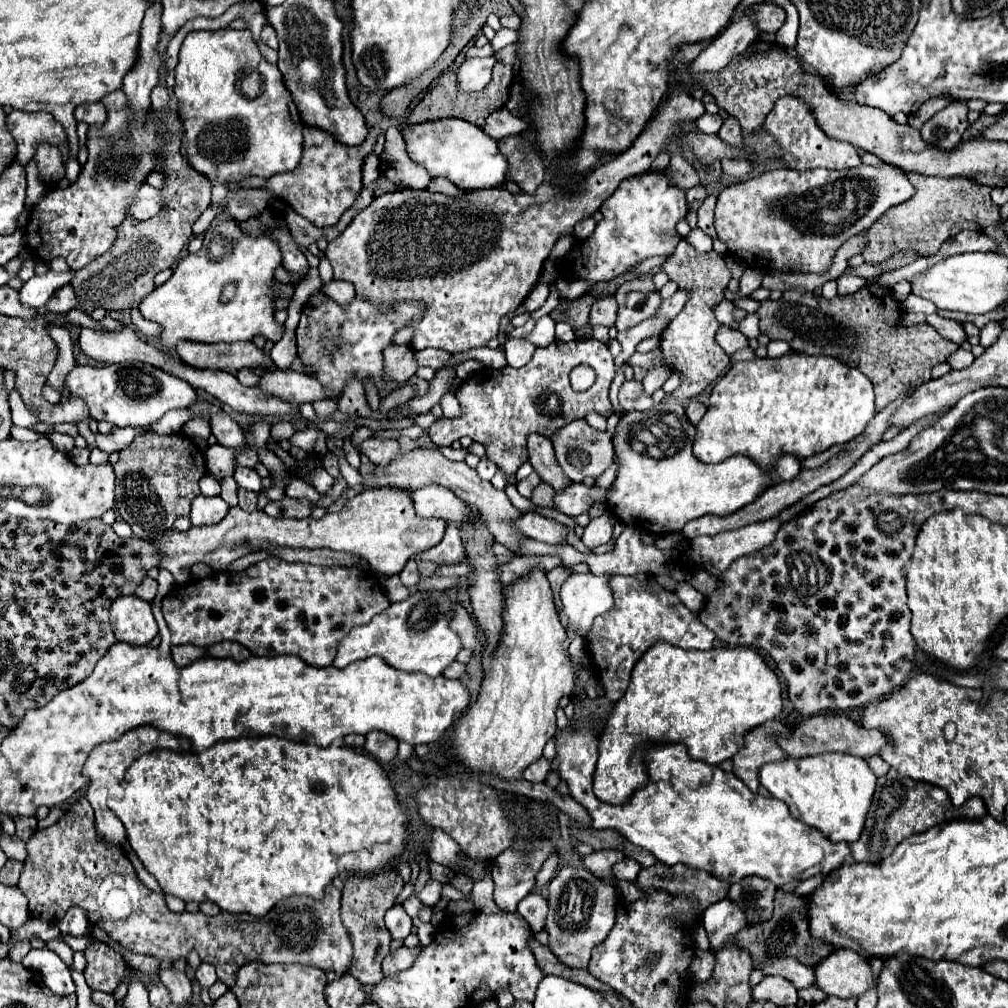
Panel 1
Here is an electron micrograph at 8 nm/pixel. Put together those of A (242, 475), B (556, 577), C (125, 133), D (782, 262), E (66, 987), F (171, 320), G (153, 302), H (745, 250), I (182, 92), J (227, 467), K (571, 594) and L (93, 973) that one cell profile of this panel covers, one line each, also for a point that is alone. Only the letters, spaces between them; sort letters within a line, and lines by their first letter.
A
B
C
D H
E
F G
I
J
K
L

